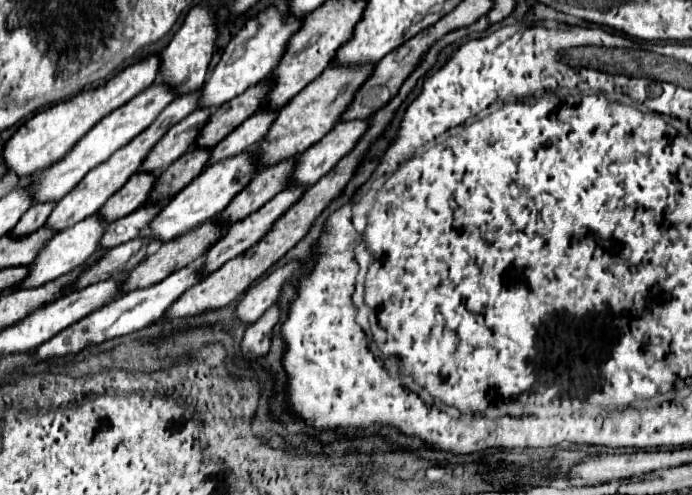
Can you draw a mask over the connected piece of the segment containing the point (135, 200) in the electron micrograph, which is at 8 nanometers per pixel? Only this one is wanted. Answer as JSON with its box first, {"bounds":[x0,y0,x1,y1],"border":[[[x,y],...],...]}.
{"bounds":[102,172,158,222],"border":[[[154,172],[134,174],[134,178],[130,178],[130,182],[126,182],[126,186],[122,186],[122,190],[118,190],[118,194],[114,194],[106,202],[106,206],[102,206],[102,210],[106,210],[106,214],[110,214],[110,222],[124,218],[124,214],[132,214],[142,204],[146,204],[148,196],[156,184],[156,178],[158,176]]]}

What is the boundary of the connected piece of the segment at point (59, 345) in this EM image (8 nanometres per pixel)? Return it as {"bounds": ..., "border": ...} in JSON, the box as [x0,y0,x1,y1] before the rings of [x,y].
{"bounds":[36,264,202,360],"border":[[[190,264],[190,266],[170,274],[168,278],[164,278],[158,284],[126,292],[122,298],[118,298],[118,302],[112,302],[110,306],[106,306],[106,310],[96,310],[94,314],[82,318],[80,322],[74,322],[74,326],[68,326],[66,330],[62,330],[62,334],[56,334],[50,342],[44,342],[42,346],[38,346],[36,358],[44,360],[44,358],[50,358],[50,356],[64,356],[64,354],[70,354],[70,352],[76,354],[90,344],[100,344],[100,342],[116,338],[116,336],[132,334],[132,332],[148,326],[150,322],[158,320],[188,288],[196,286],[198,282],[202,282],[202,266]]]}

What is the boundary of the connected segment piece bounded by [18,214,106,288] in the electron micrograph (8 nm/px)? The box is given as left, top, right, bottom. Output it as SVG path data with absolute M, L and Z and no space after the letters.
M94 214L86 220L58 232L46 244L46 250L42 250L42 254L38 254L38 260L32 262L34 270L30 270L30 278L26 278L26 282L22 282L22 286L18 286L18 288L30 288L30 286L38 286L40 282L50 282L62 274L68 274L70 270L74 270L74 266L82 266L82 262L86 262L86 258L90 258L90 254L94 254L94 250L98 248L104 232L106 232L106 222L102 220L100 214Z

